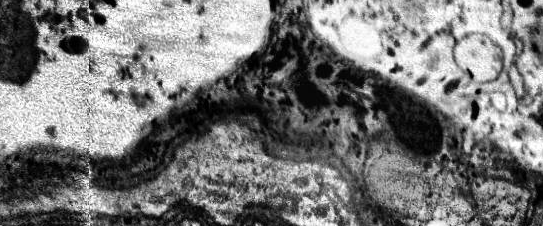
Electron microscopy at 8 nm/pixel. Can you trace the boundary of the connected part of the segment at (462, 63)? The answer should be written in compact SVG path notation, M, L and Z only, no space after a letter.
M470 33L456 41L452 57L460 71L468 73L476 83L490 83L504 69L504 51L484 33Z

